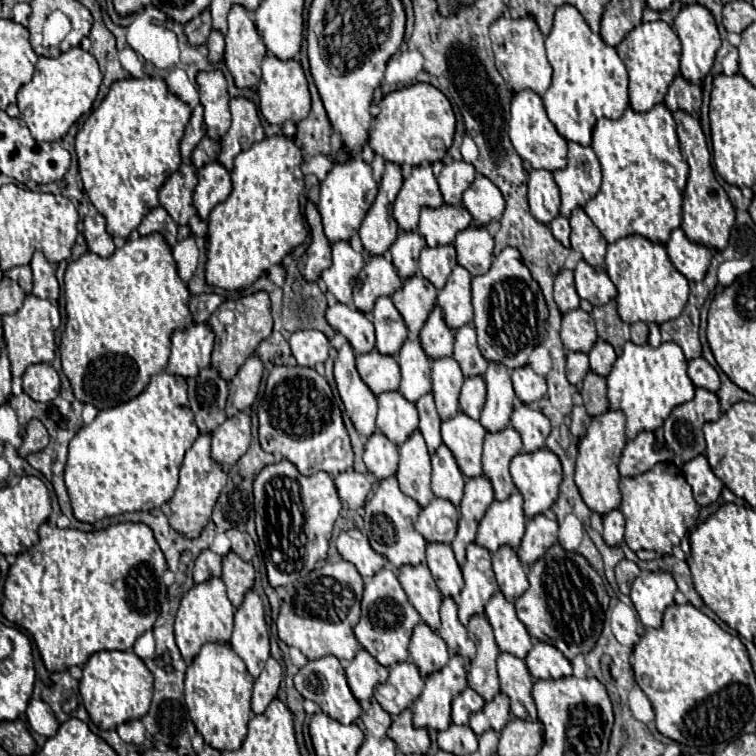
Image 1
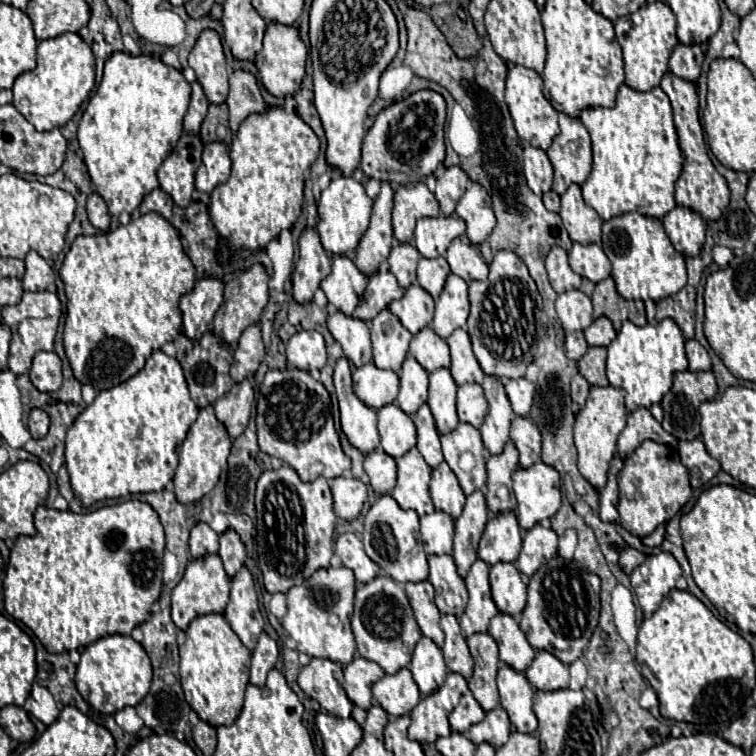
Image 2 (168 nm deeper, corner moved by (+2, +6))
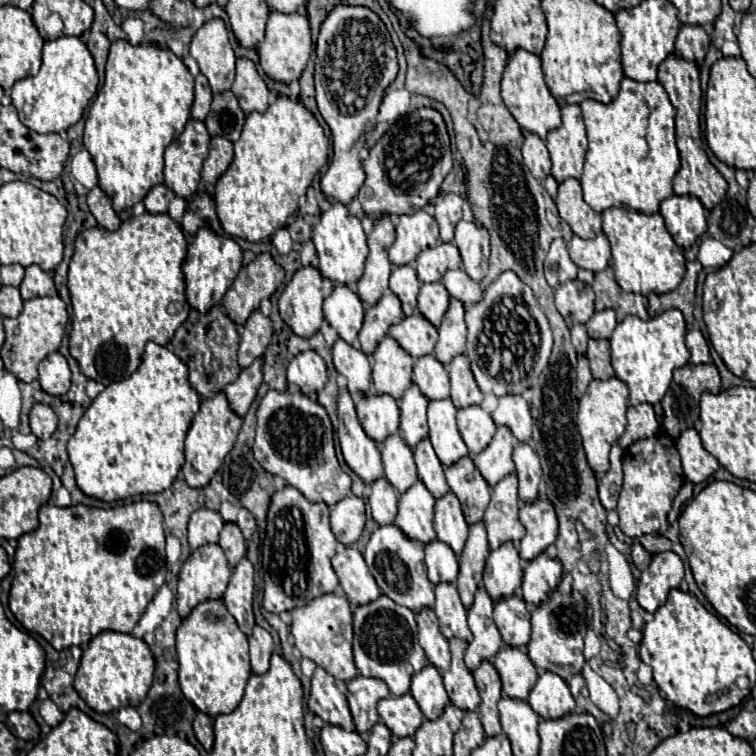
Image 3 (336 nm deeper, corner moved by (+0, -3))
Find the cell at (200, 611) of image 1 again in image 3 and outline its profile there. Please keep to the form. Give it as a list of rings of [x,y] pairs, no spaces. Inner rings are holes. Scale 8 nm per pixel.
[[[203,544],[191,552],[191,556],[183,562],[179,570],[179,584],[177,584],[177,610],[179,616],[185,618],[199,602],[209,598],[223,598],[227,582],[231,578],[231,568],[219,544]]]

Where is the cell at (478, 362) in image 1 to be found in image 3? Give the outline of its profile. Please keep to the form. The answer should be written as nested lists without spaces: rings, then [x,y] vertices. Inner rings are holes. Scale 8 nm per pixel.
[[[455,356],[453,362],[447,364],[447,372],[451,378],[451,400],[455,408],[479,406],[483,402],[483,394],[471,374],[467,356]]]

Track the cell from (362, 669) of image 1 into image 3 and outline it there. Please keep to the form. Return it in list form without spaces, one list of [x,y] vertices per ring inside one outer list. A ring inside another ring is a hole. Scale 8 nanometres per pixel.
[[[357,676],[355,680],[351,680],[347,688],[349,688],[347,700],[355,728],[359,734],[365,734],[379,722],[377,702],[389,698],[391,692],[387,690],[387,684],[383,680],[365,678],[365,676]]]

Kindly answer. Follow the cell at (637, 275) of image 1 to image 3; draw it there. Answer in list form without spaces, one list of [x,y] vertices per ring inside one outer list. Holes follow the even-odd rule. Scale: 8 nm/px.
[[[607,208],[603,212],[603,232],[611,242],[613,270],[617,284],[625,292],[665,294],[671,292],[683,280],[685,274],[683,248],[675,244],[659,212],[641,214],[629,208]]]

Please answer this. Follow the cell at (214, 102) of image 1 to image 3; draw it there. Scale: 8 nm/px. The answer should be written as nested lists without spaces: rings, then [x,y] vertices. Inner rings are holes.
[[[221,18],[205,22],[191,40],[189,54],[197,60],[215,94],[231,88],[235,80],[235,54],[229,44],[229,32]]]

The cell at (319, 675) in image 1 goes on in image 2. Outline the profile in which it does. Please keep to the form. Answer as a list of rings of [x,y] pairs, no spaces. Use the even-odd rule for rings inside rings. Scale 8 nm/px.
[[[311,659],[311,663],[299,671],[297,683],[303,693],[319,701],[319,705],[327,709],[327,713],[345,719],[351,715],[353,703],[349,701],[345,689],[335,676],[344,676],[340,664],[329,659]]]

